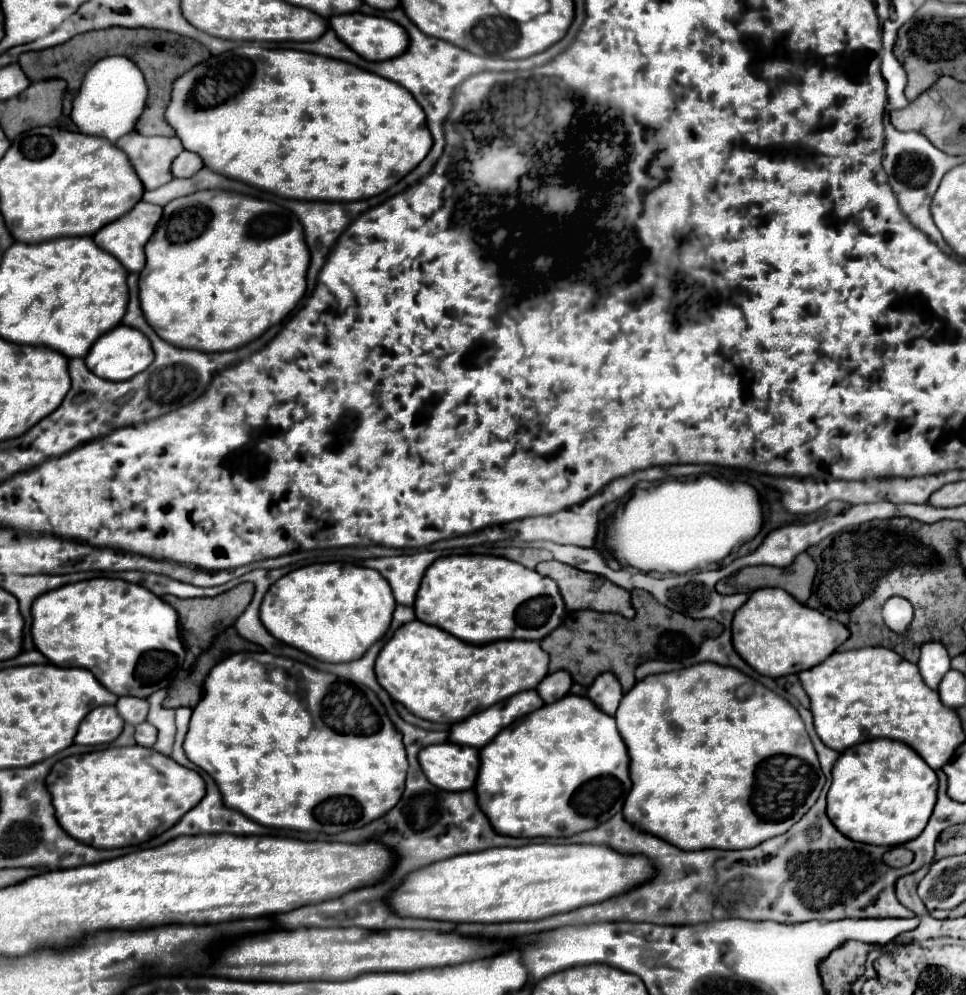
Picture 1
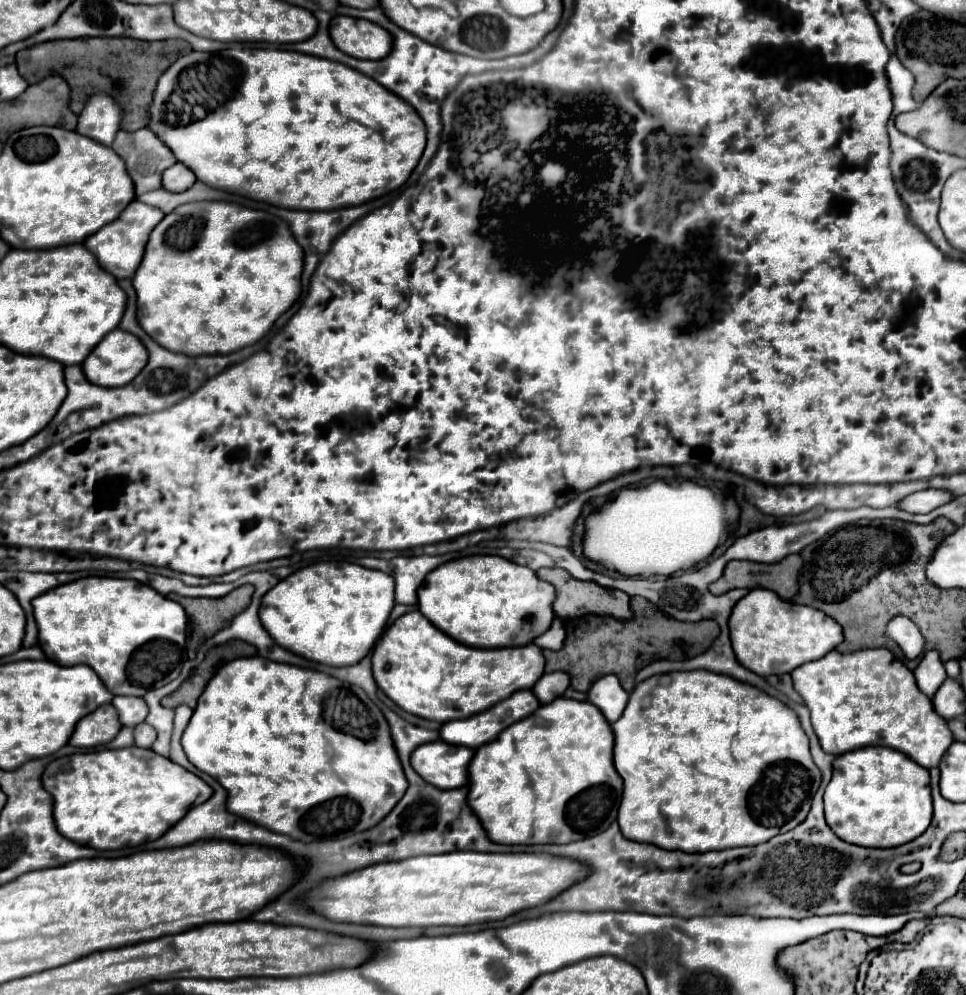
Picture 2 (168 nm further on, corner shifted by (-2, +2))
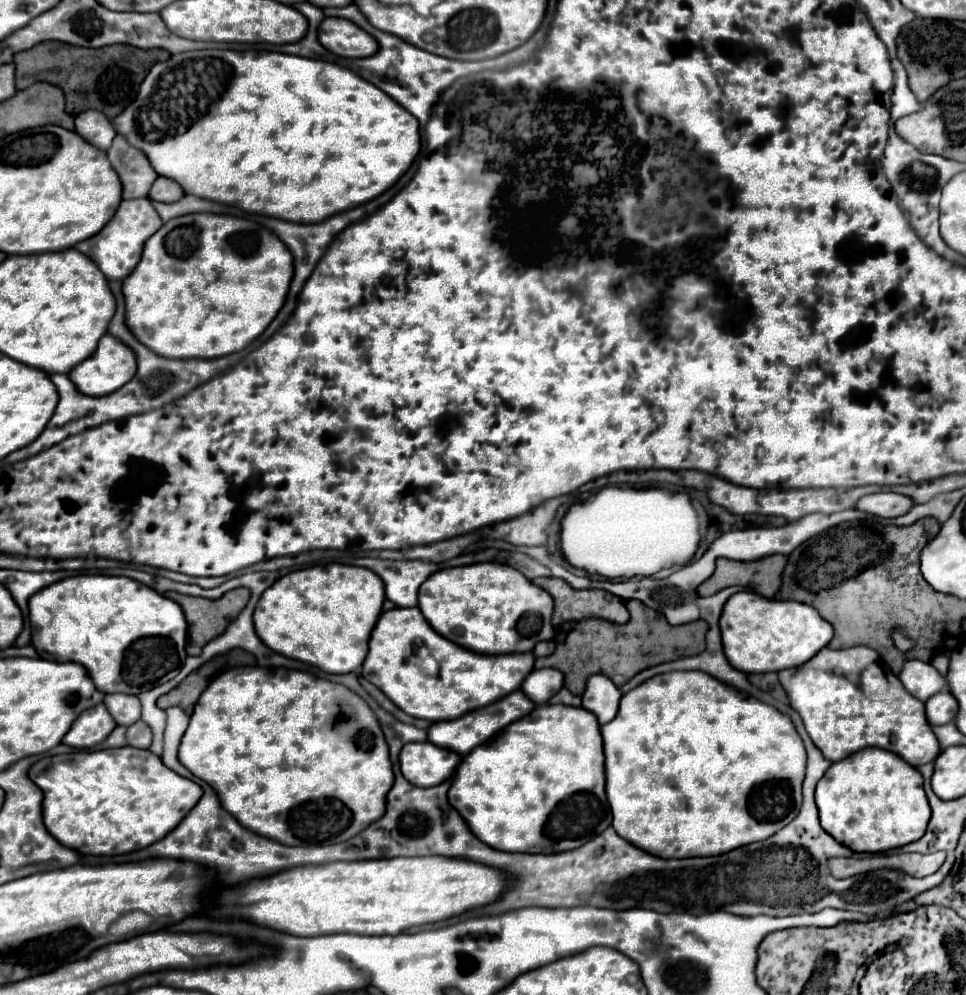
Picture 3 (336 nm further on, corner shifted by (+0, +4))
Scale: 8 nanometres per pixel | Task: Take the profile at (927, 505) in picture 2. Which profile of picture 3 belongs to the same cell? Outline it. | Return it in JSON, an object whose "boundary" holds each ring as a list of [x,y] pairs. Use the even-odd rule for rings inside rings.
{"boundary":[[[875,492],[857,500],[855,510],[867,512],[879,518],[895,518],[909,512],[911,506],[913,506],[913,500],[909,500],[907,496],[893,494],[893,492]]]}

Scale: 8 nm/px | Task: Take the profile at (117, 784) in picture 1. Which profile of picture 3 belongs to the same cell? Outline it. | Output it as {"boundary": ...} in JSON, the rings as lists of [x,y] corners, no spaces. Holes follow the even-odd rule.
{"boundary":[[[133,746],[47,756],[29,768],[29,778],[43,792],[41,812],[45,828],[51,832],[51,836],[79,854],[93,856],[129,854],[165,838],[191,812],[193,804],[197,804],[203,792],[193,780],[169,770],[153,752]]]}

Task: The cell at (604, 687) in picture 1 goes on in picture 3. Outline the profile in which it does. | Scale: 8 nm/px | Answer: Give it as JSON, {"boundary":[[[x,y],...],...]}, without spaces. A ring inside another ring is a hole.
{"boundary":[[[593,674],[587,680],[587,690],[583,694],[583,708],[593,712],[599,720],[599,724],[607,724],[617,716],[621,690],[605,676],[605,674]]]}

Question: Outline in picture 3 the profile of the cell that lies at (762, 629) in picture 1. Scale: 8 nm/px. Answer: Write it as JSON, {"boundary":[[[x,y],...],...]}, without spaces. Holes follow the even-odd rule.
{"boundary":[[[753,592],[733,594],[719,620],[723,650],[729,664],[741,672],[779,672],[797,668],[815,656],[833,638],[833,628],[815,608],[801,602],[767,600]]]}

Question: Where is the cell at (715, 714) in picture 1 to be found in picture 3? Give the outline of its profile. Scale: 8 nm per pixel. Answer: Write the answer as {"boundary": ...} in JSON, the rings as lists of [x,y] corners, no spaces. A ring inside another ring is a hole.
{"boundary":[[[667,672],[655,678],[645,680],[631,692],[621,698],[621,712],[613,722],[601,726],[603,742],[605,742],[605,768],[607,768],[607,800],[613,814],[613,828],[633,846],[657,856],[657,858],[691,858],[691,856],[709,856],[709,854],[725,854],[733,848],[767,840],[785,824],[789,824],[799,808],[801,808],[801,784],[805,778],[805,746],[801,736],[797,734],[789,716],[781,714],[769,704],[763,704],[705,672]]]}

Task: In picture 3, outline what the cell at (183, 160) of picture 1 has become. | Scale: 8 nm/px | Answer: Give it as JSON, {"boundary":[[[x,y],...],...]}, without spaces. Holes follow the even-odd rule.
{"boundary":[[[157,178],[153,188],[149,190],[149,198],[155,202],[177,202],[181,200],[185,194],[181,190],[181,186],[173,180],[165,180],[165,178]]]}

